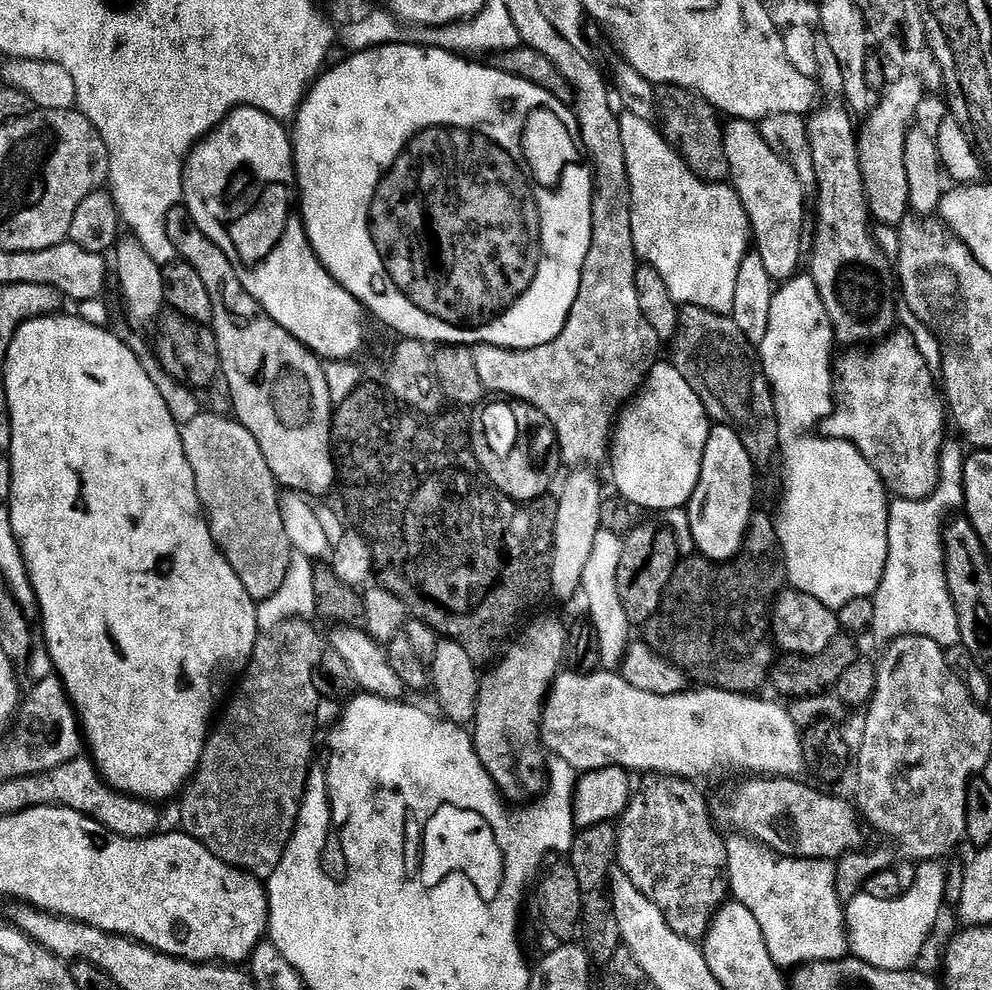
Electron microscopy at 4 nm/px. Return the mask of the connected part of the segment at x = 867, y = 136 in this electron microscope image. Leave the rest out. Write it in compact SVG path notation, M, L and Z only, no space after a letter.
M871 116L864 124L864 129L858 138L868 140L864 144L864 162L860 168L868 168L868 186L872 188L872 196L876 196L876 211L880 216L888 216L888 226L899 226L904 223L908 205L908 188L906 166L904 165L904 150L906 129L909 123L900 120L900 116Z

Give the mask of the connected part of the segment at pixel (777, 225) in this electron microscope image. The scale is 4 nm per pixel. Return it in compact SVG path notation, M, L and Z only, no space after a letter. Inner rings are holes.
M729 119L723 125L724 157L728 159L730 183L736 189L738 198L748 216L751 235L754 237L754 248L760 255L759 267L763 275L772 282L785 282L797 275L796 267L800 264L800 223L804 220L804 188L791 168L789 161L784 159L775 147L760 132L751 120Z

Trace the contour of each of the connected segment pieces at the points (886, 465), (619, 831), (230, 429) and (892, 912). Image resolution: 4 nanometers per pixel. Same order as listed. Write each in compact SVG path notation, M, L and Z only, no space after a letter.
M896 335L873 343L867 350L847 351L850 353L835 361L835 395L838 397L838 408L840 404L840 413L832 424L831 435L837 440L849 440L868 459L893 497L923 500L937 491L936 479L940 476L940 468L932 464L932 455L944 440L946 412L937 385L936 388L932 385L932 372L923 354L908 337Z
M648 774L641 784L635 785L624 815L619 817L616 828L615 863L620 863L622 871L628 875L633 889L641 892L654 906L658 906L666 922L680 936L699 937L707 933L710 927L708 915L712 907L726 896L726 880L722 869L726 864L726 844L719 831L712 832L713 825L700 824L700 804L696 800L688 800L689 781L674 776Z
M205 412L195 416L180 428L180 441L186 462L194 474L196 497L200 500L202 515L208 521L212 540L248 595L259 602L267 599L274 589L272 567L276 564L276 534L278 538L281 531L278 485L266 466L266 460L262 458L254 436L235 418L225 416L210 416Z
M936 862L929 863L916 876L912 889L899 898L872 898L868 892L846 904L846 944L851 955L887 972L906 972L924 952L924 943L940 916L944 904L944 872Z

